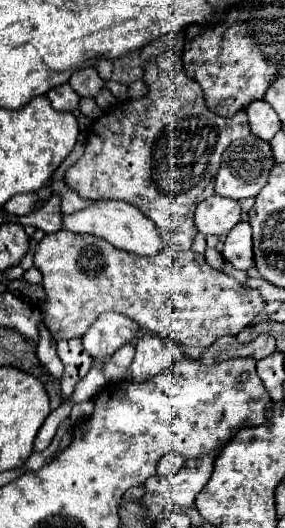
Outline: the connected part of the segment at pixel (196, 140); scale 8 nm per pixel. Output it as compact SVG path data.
M172 51L148 62L144 84L148 86L146 96L120 102L110 110L110 114L94 120L86 150L82 158L66 170L64 182L86 200L114 198L136 206L156 224L168 250L190 250L192 238L196 236L192 222L194 210L202 200L214 194L214 180L220 170L224 150L230 142L250 134L246 110L238 110L232 118L214 114L204 102L202 88L184 72L181 57Z

